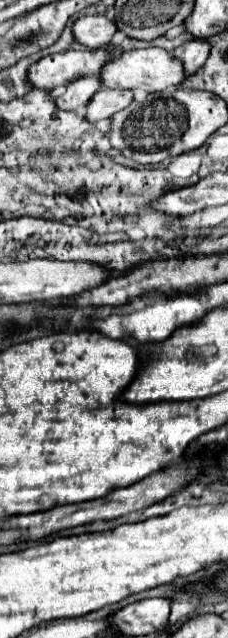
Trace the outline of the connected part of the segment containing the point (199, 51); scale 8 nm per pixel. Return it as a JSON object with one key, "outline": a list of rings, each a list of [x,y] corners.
{"outline":[[[193,39],[193,41],[187,41],[181,47],[173,49],[171,55],[183,63],[185,75],[193,75],[197,69],[201,69],[205,59],[209,57],[209,45],[205,41]]]}

